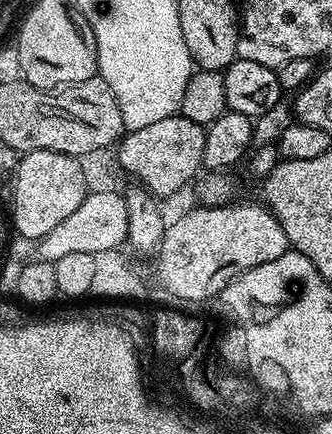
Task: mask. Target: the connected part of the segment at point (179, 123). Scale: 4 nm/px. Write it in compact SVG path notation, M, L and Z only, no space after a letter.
M175 115L168 119L160 119L160 123L151 123L149 127L131 129L117 142L116 152L118 167L123 174L132 177L137 184L143 185L148 192L154 194L158 199L170 197L173 193L178 193L190 180L199 176L198 169L203 168L204 159L204 139L206 130L203 126L192 123L192 119L181 115Z

